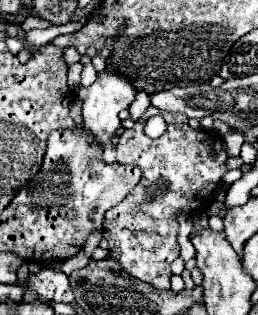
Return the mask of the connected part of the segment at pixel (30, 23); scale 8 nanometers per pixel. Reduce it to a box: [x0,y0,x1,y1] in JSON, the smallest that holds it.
[21,16,52,31]

